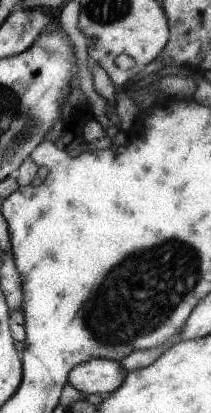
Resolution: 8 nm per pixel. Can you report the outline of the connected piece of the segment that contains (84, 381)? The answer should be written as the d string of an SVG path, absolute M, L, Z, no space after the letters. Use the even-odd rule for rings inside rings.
M93 358L73 366L67 372L67 382L85 395L110 394L127 374L119 361Z

